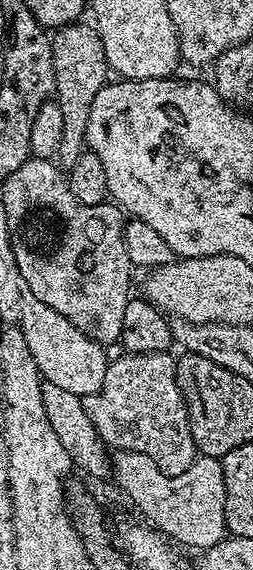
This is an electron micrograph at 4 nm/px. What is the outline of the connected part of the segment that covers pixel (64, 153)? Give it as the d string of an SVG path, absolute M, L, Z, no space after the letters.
M75 22L57 29L51 35L53 46L54 100L60 106L63 115L64 131L54 155L55 163L63 171L68 172L82 156L88 111L96 94L108 82L110 71L104 44L100 41L97 27L88 22Z

